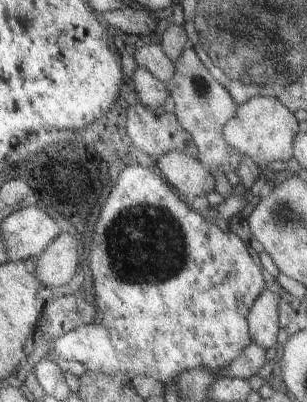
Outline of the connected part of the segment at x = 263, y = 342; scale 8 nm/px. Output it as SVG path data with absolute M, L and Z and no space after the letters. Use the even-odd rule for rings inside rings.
M265 288L250 306L245 319L249 340L264 351L277 346L277 303L272 289Z

